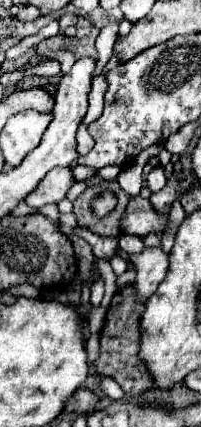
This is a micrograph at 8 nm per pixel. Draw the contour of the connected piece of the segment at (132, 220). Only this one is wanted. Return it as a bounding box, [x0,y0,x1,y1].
[122,196,168,238]

